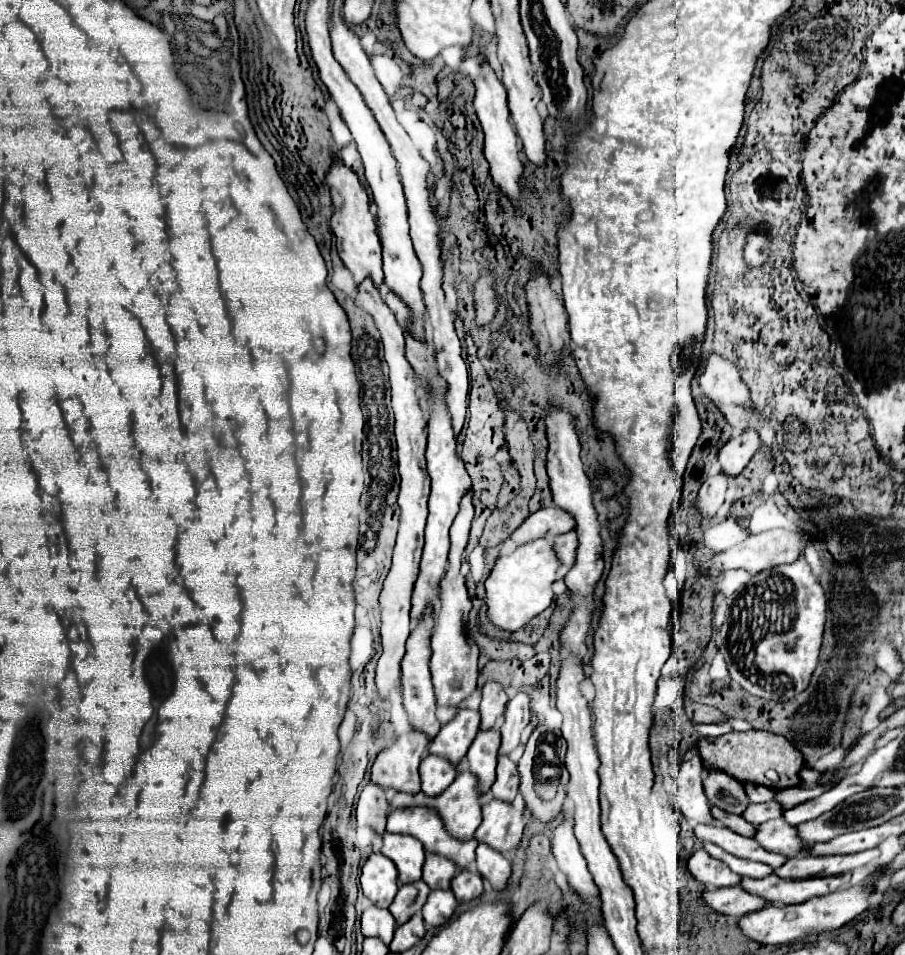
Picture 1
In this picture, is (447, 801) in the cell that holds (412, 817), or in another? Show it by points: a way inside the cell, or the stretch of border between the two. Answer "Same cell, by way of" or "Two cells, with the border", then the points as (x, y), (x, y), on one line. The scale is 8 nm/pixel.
Two cells, with the border (393, 809), (411, 807), (433, 808), (438, 812), (439, 819), (442, 819), (446, 832), (452, 838), (465, 842), (470, 841), (474, 837)

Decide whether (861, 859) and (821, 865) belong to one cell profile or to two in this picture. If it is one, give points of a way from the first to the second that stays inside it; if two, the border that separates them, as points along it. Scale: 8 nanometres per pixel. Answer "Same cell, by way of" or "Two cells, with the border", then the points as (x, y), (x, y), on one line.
Same cell, by way of (839, 869)

